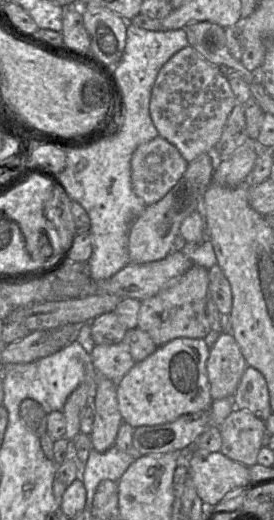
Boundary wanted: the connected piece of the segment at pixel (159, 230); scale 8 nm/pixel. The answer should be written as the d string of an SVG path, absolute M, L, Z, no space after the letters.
M213 152L199 155L188 163L188 167L178 183L158 202L148 205L133 223L128 251L130 263L144 264L166 258L173 252L173 242L179 234L182 221L191 213L201 210L205 191L212 183L217 159Z

